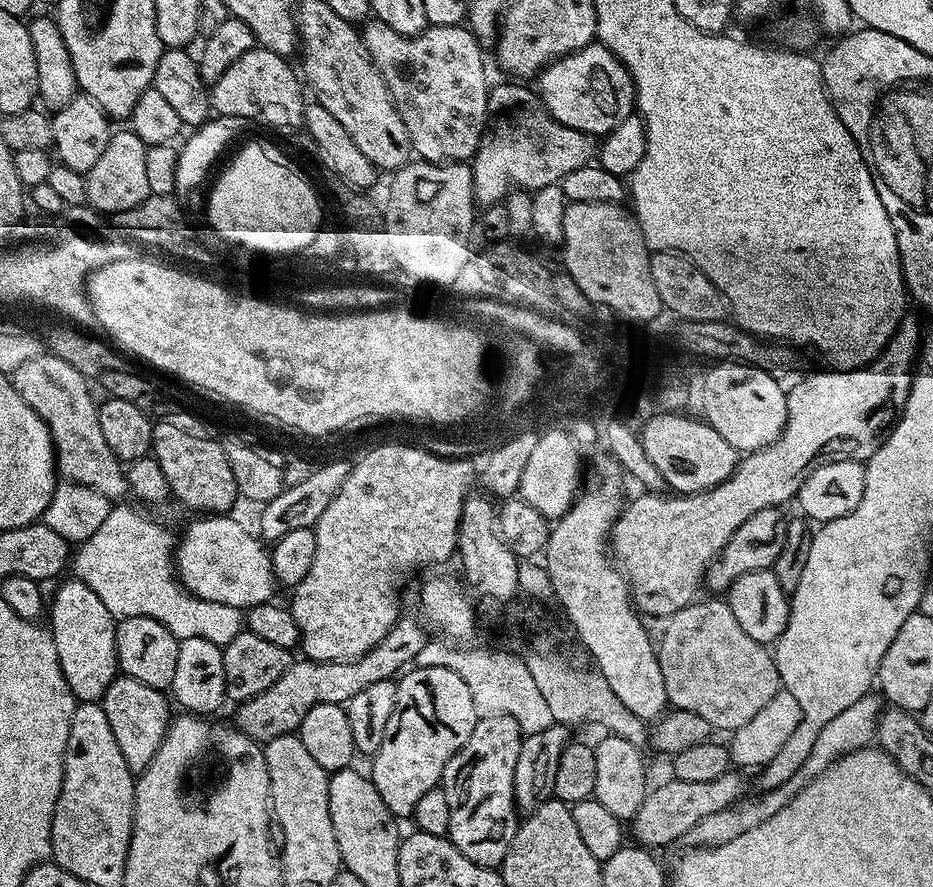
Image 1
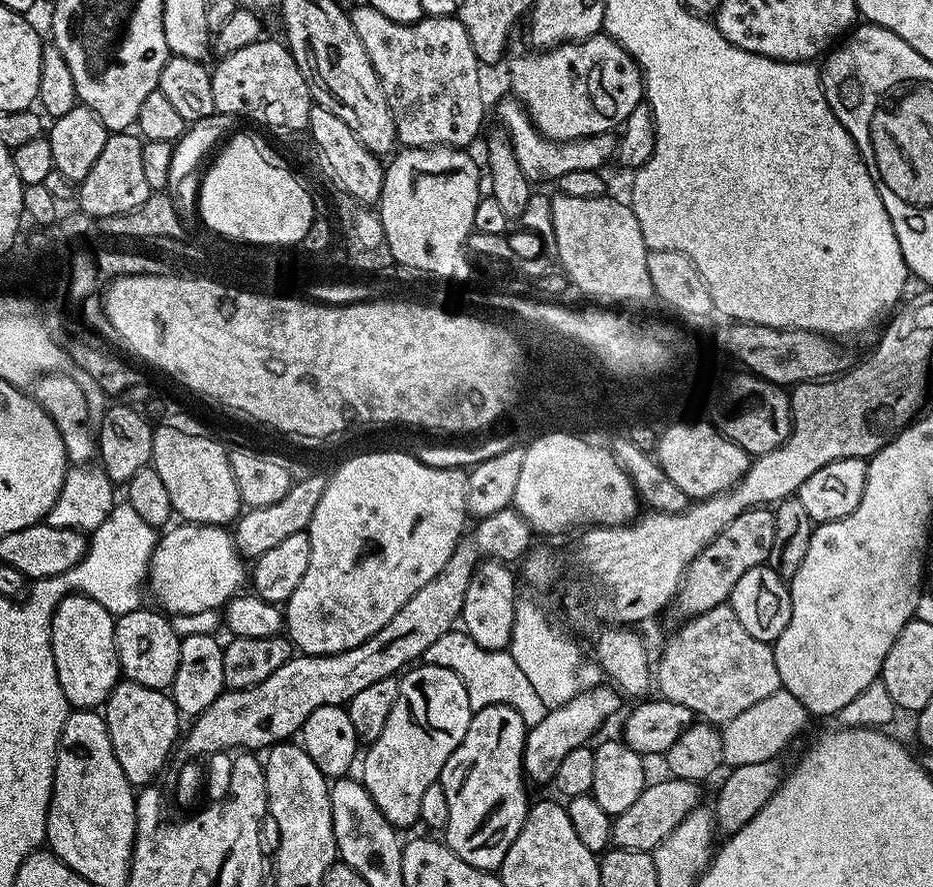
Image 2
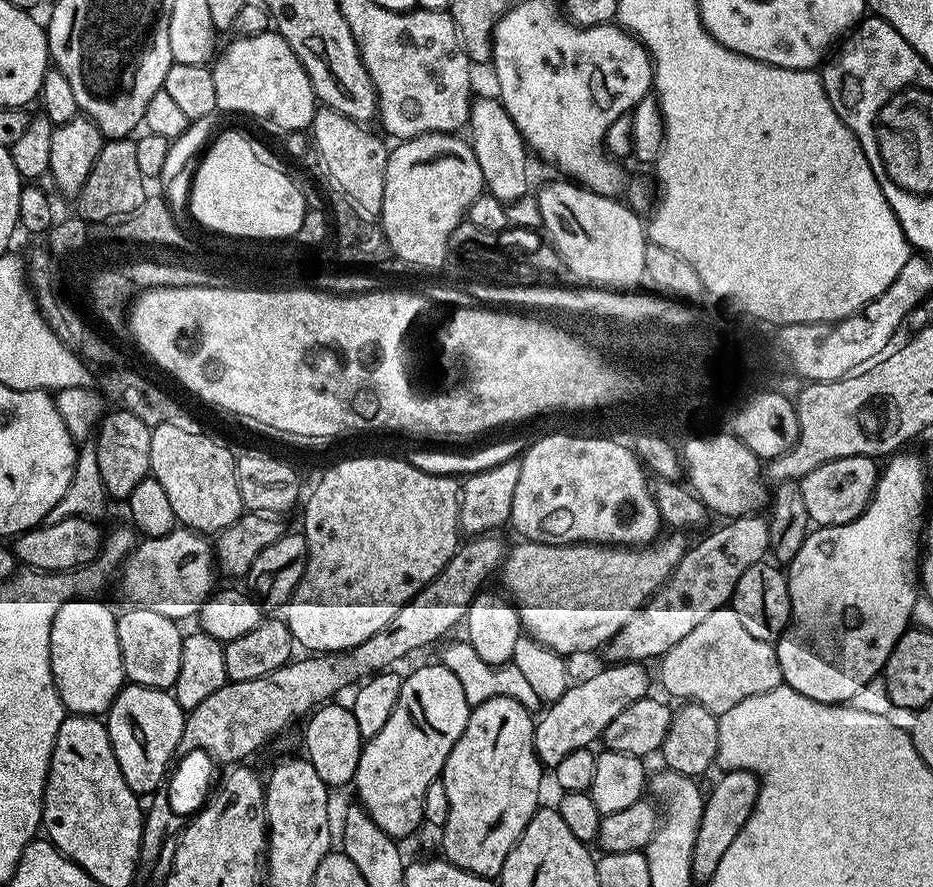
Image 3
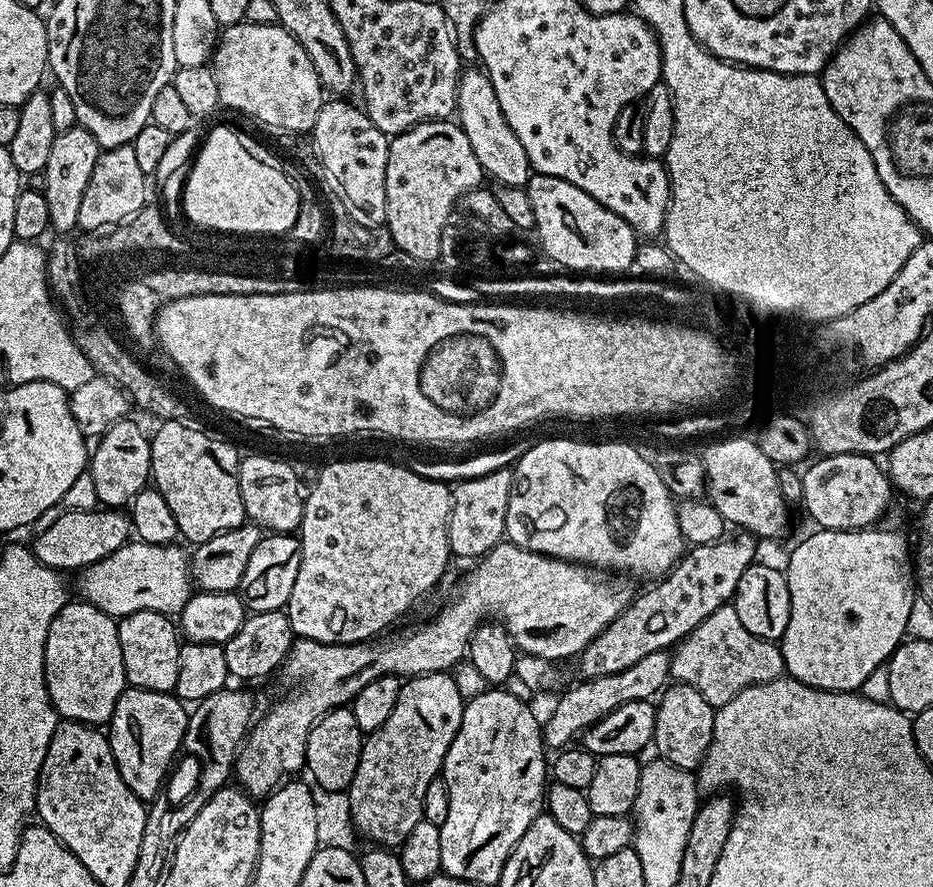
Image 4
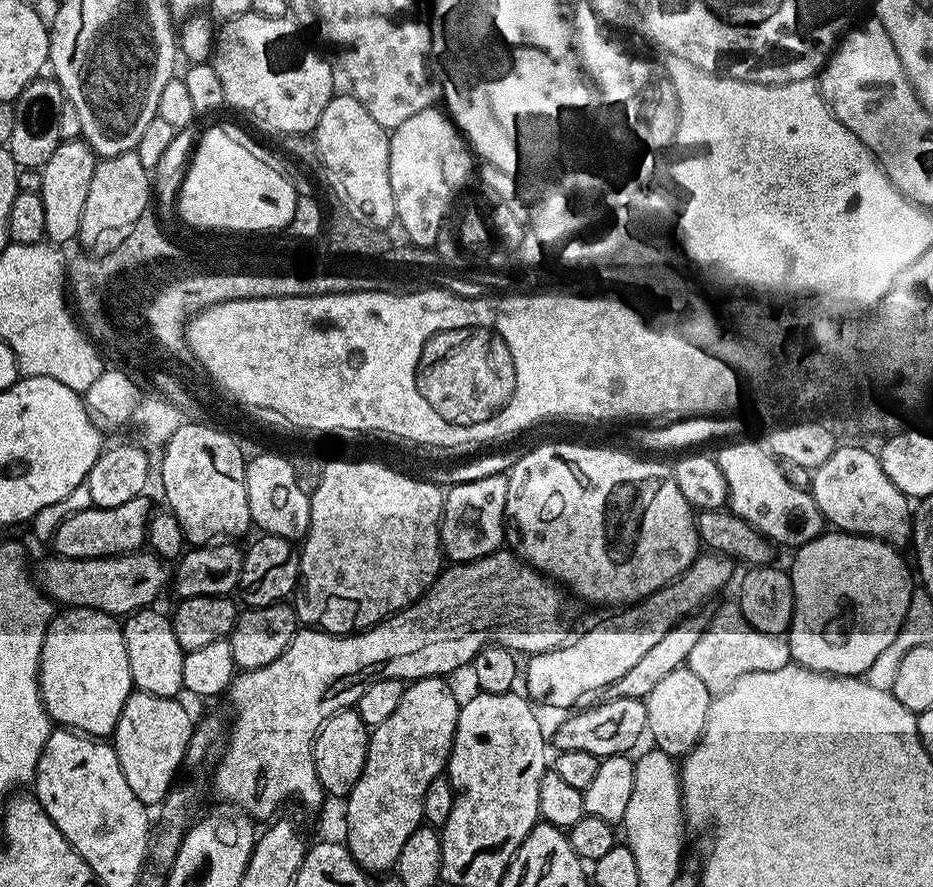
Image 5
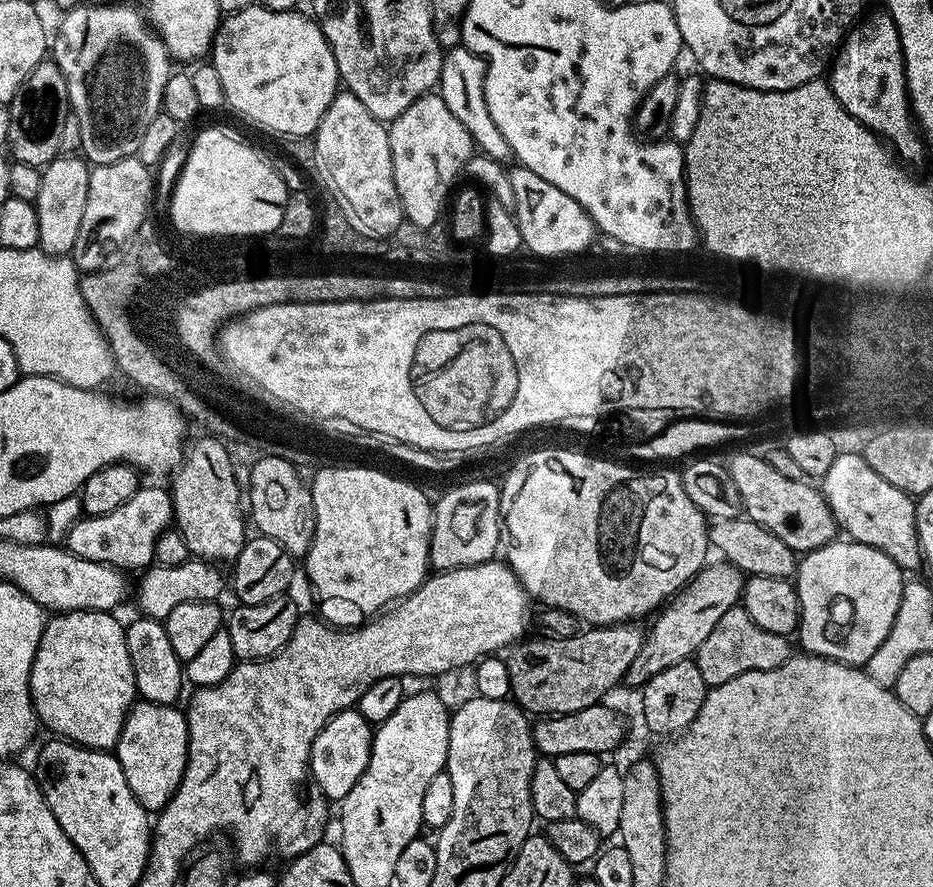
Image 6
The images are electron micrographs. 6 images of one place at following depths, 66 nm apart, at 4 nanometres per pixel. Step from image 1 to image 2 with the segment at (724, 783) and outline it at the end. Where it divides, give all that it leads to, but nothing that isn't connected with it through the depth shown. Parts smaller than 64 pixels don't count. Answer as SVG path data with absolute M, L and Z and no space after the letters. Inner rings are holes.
M667 778L657 784L649 783L638 794L638 798L622 814L618 814L612 821L612 844L622 850L652 853L667 836L669 836L690 814L690 810L701 807L701 785L695 780L678 780Z

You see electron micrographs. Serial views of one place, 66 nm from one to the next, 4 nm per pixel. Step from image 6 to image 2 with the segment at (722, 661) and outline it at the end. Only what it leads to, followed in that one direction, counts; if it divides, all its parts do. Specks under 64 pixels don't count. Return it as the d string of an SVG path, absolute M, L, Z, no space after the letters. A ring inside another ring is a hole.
M731 603L714 606L714 610L706 610L706 614L687 617L681 624L684 625L665 642L660 652L660 665L657 663L654 668L654 684L657 689L660 687L659 695L663 699L686 706L701 721L723 726L738 718L742 710L750 710L754 702L762 702L762 698L770 698L770 694L781 691L773 645L746 634Z

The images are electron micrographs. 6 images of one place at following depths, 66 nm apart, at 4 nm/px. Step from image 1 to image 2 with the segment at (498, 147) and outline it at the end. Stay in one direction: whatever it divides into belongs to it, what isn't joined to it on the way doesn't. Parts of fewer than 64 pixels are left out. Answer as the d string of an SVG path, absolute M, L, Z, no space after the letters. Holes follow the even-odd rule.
M511 94L505 96L505 100L500 100L496 104L496 116L500 119L499 127L507 132L508 141L514 146L514 158L518 158L518 166L522 166L529 181L558 182L562 174L570 174L570 170L600 170L608 159L611 161L615 157L618 139L615 131L583 136L581 140L549 140L528 119L524 105Z

